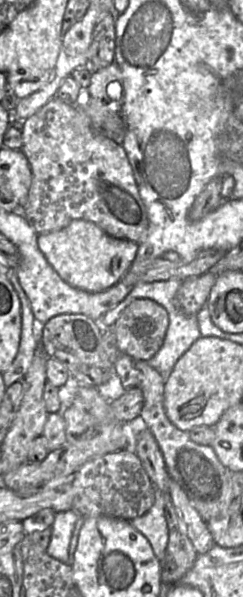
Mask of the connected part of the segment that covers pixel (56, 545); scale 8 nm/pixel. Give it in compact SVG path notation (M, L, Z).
M75 510L55 514L50 528L50 542L45 551L50 557L67 564L70 540L78 517L79 514Z

